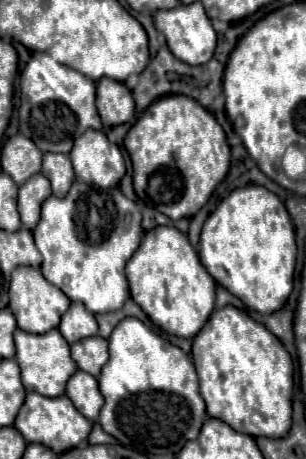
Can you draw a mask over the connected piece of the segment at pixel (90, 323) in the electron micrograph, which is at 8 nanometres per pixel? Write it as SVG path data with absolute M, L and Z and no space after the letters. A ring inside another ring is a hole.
M72 302L66 314L62 316L58 330L62 332L68 344L74 344L82 338L98 334L98 324L96 324L94 314L88 312L82 302Z

